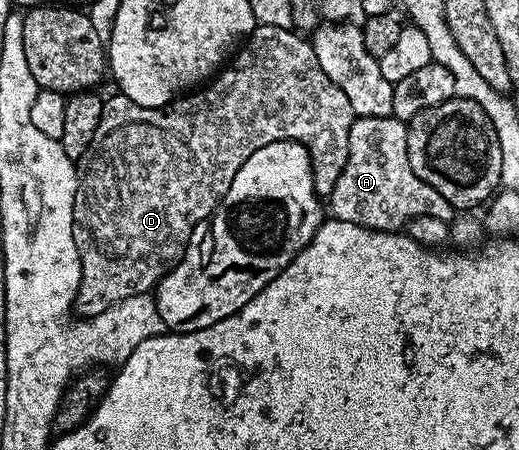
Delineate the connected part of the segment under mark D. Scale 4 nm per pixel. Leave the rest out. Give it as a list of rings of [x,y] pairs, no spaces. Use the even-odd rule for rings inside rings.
[[[258,25],[254,32],[245,38],[244,44],[237,50],[236,56],[229,62],[228,67],[223,68],[209,84],[199,88],[197,91],[187,92],[181,99],[171,101],[169,106],[164,109],[140,107],[136,103],[132,103],[132,99],[121,95],[113,95],[114,97],[110,98],[107,96],[105,98],[102,122],[100,127],[96,127],[95,137],[92,139],[85,156],[80,161],[76,203],[72,211],[72,227],[74,228],[76,247],[80,255],[80,267],[82,268],[80,287],[78,288],[73,307],[73,312],[79,318],[95,317],[108,307],[112,307],[124,299],[135,297],[141,293],[149,294],[157,286],[158,282],[162,280],[162,276],[182,260],[186,253],[186,248],[190,246],[191,235],[224,199],[224,195],[228,191],[236,171],[240,171],[240,167],[244,167],[244,163],[248,163],[248,159],[256,151],[260,151],[260,147],[268,147],[268,143],[298,141],[301,145],[306,146],[306,150],[310,152],[310,162],[314,172],[314,189],[318,193],[319,198],[329,198],[331,191],[336,187],[336,181],[340,179],[340,175],[346,166],[346,160],[348,159],[348,131],[356,118],[352,107],[345,103],[339,103],[339,105],[314,105],[314,100],[318,96],[326,97],[329,93],[332,93],[331,84],[330,80],[324,75],[320,63],[313,57],[313,44],[307,38],[305,41],[304,38],[297,37],[297,35],[302,36],[290,29],[281,29],[271,25]]]

